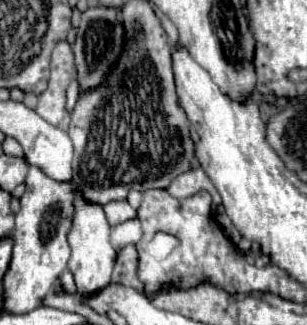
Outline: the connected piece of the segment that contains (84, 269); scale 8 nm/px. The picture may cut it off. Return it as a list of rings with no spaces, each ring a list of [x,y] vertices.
[[[77,195],[77,199],[75,199],[75,217],[73,217],[71,233],[69,233],[69,245],[71,245],[69,271],[75,277],[77,293],[83,297],[89,297],[89,295],[105,289],[111,283],[111,271],[113,271],[117,253],[109,241],[109,223],[105,219],[103,207],[87,203],[81,195]]]

